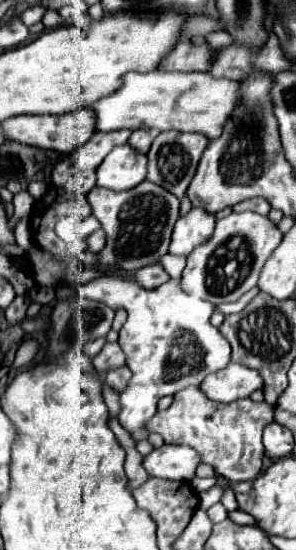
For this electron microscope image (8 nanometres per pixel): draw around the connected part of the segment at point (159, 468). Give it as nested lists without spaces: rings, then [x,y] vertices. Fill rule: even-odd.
[[[162,445],[144,455],[142,467],[150,477],[170,481],[190,481],[200,463],[198,453],[188,445]]]

